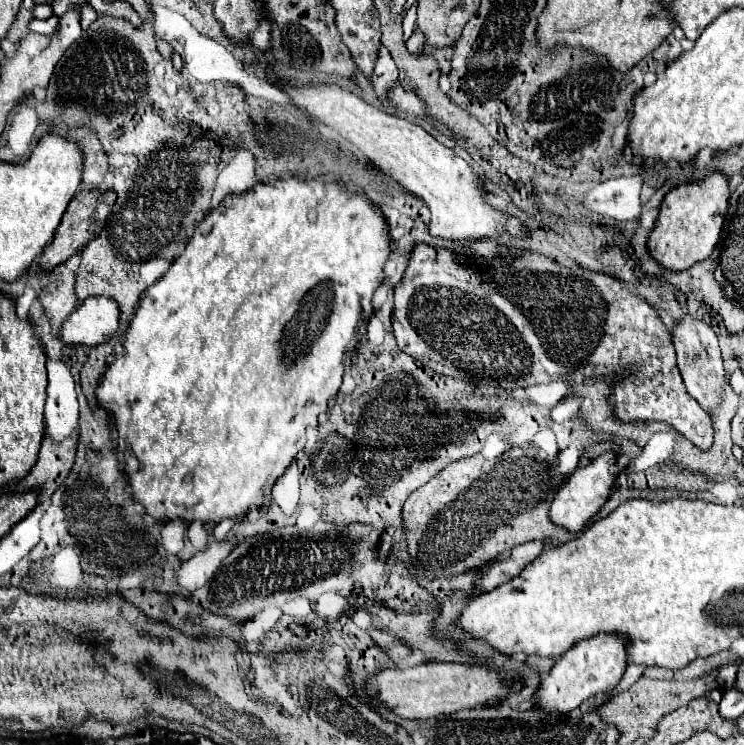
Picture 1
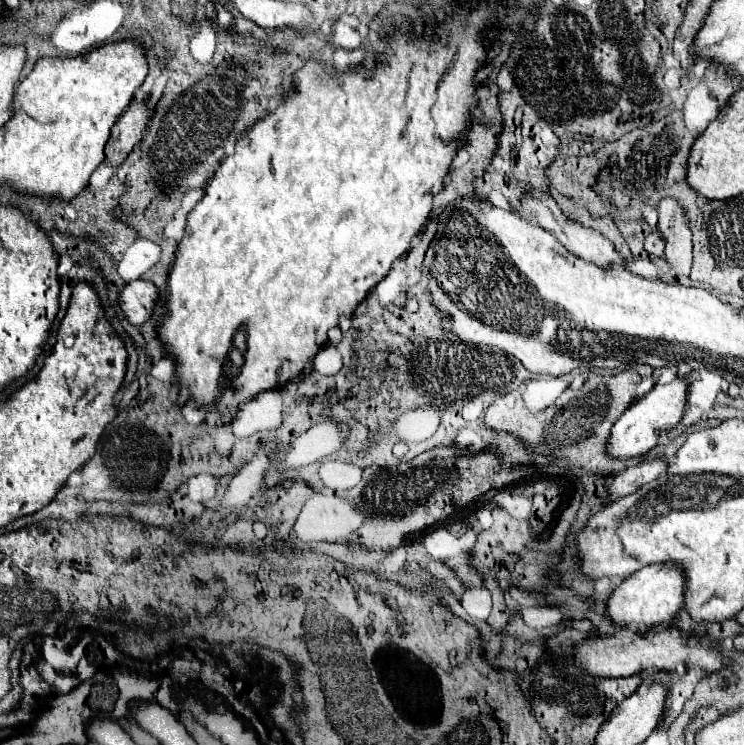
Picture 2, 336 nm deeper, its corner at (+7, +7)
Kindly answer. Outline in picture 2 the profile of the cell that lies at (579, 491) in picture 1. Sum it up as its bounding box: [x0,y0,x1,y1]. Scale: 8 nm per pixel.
[608,375,688,459]

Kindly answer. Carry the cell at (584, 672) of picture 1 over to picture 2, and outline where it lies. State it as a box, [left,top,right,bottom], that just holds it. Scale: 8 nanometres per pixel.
[608,563,684,629]

